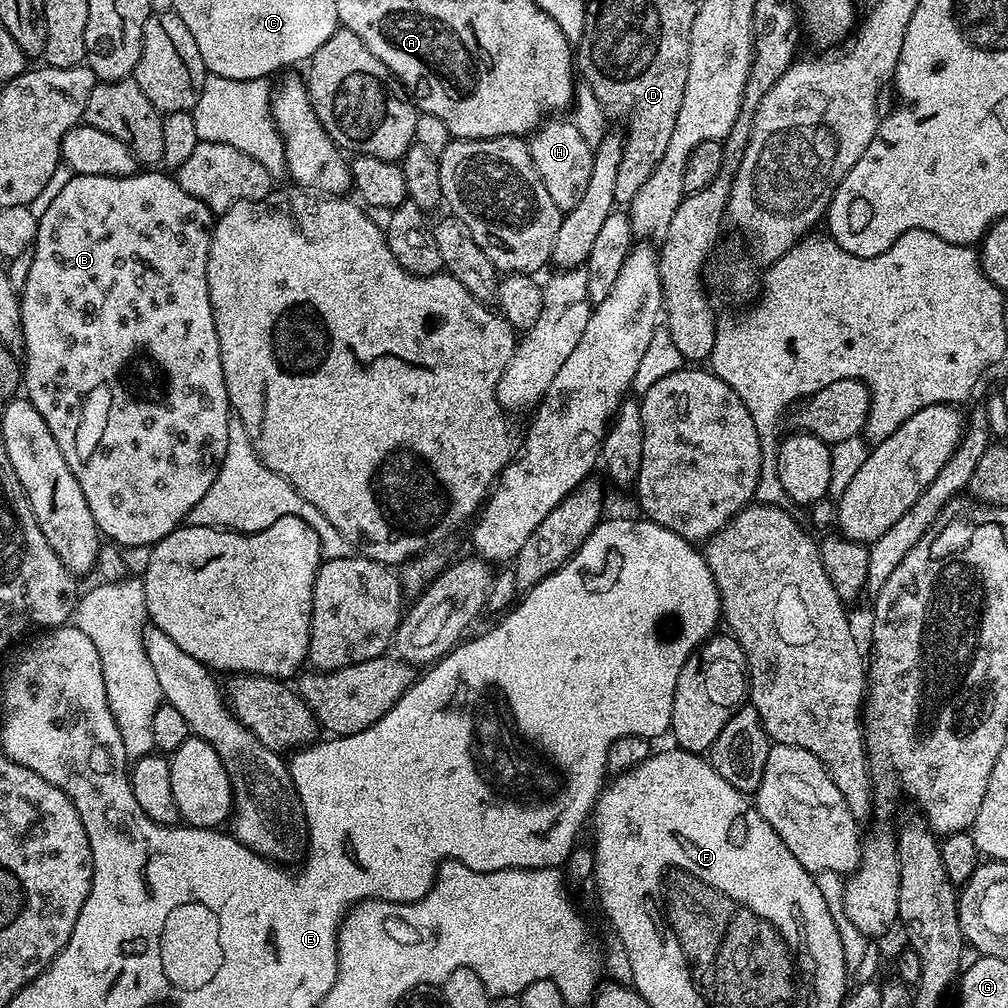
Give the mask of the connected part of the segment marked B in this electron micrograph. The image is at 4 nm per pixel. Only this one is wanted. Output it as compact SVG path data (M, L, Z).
M140 170L135 176L77 176L73 174L62 186L58 198L46 206L46 214L38 217L40 225L36 231L36 242L33 247L33 261L30 272L26 277L25 286L19 289L20 309L22 310L22 334L24 335L24 351L22 353L22 388L26 393L26 399L46 418L46 426L50 426L50 434L54 434L54 442L58 442L58 450L62 450L62 458L66 458L66 466L78 478L78 486L82 486L82 494L86 494L86 502L90 506L90 514L94 514L96 525L100 527L101 533L111 543L127 548L148 548L158 543L166 534L173 532L175 528L181 527L187 521L190 510L202 502L206 490L214 482L216 475L220 473L220 464L224 461L227 453L228 435L230 434L230 405L226 394L226 382L222 378L222 354L218 346L218 330L214 326L214 314L210 306L210 290L208 289L208 255L210 254L210 242L212 241L211 227L214 223L213 213L198 198L186 194L182 186L171 175L160 170Z

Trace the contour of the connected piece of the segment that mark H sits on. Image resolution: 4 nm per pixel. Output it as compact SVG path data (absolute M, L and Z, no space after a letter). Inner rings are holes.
M556 118L545 123L531 137L528 149L542 178L542 186L546 186L554 206L558 206L561 214L566 214L574 210L578 202L582 202L582 194L586 194L586 186L590 186L590 172L594 170L594 149L586 144L586 140L582 138L571 119L560 119L564 118Z

